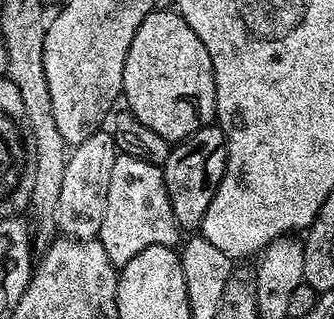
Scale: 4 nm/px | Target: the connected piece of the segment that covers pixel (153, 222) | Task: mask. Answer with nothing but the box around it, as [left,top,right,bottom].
[97,152,181,268]

